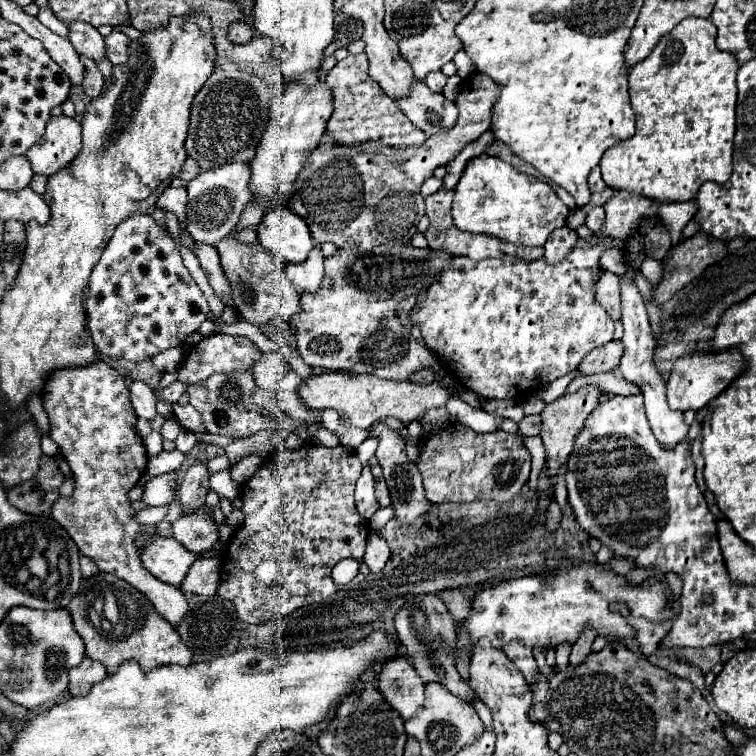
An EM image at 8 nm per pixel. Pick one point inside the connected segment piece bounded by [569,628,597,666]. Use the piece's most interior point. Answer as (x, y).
(582, 647)

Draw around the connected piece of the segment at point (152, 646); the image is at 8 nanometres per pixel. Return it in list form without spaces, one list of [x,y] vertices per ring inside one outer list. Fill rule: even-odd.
[[[99,572],[91,580],[85,580],[81,584],[79,596],[71,600],[69,612],[73,616],[75,630],[85,640],[85,654],[93,660],[99,660],[105,666],[107,674],[113,674],[125,660],[139,662],[143,672],[151,672],[153,668],[165,664],[191,664],[191,650],[181,642],[179,634],[169,626],[169,622],[157,620],[155,610],[141,610],[141,592],[129,586],[125,580],[119,580],[117,576]],[[109,596],[113,596],[119,602],[117,624],[105,618],[105,600]]]

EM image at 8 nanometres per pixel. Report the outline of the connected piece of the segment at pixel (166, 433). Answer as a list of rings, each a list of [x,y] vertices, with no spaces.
[[[169,418],[169,420],[165,420],[165,424],[163,424],[163,428],[161,428],[159,434],[163,436],[163,440],[175,440],[181,430],[183,430],[183,428],[179,426],[179,422],[173,420],[173,418]]]

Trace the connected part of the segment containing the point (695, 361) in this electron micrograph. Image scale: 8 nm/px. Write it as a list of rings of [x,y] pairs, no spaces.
[[[739,348],[731,350],[719,350],[719,352],[687,352],[681,356],[667,380],[667,402],[673,410],[695,410],[699,412],[703,406],[707,406],[715,396],[719,396],[723,390],[727,390],[729,384],[735,382],[747,370],[747,364],[743,364],[745,358],[741,356]]]

